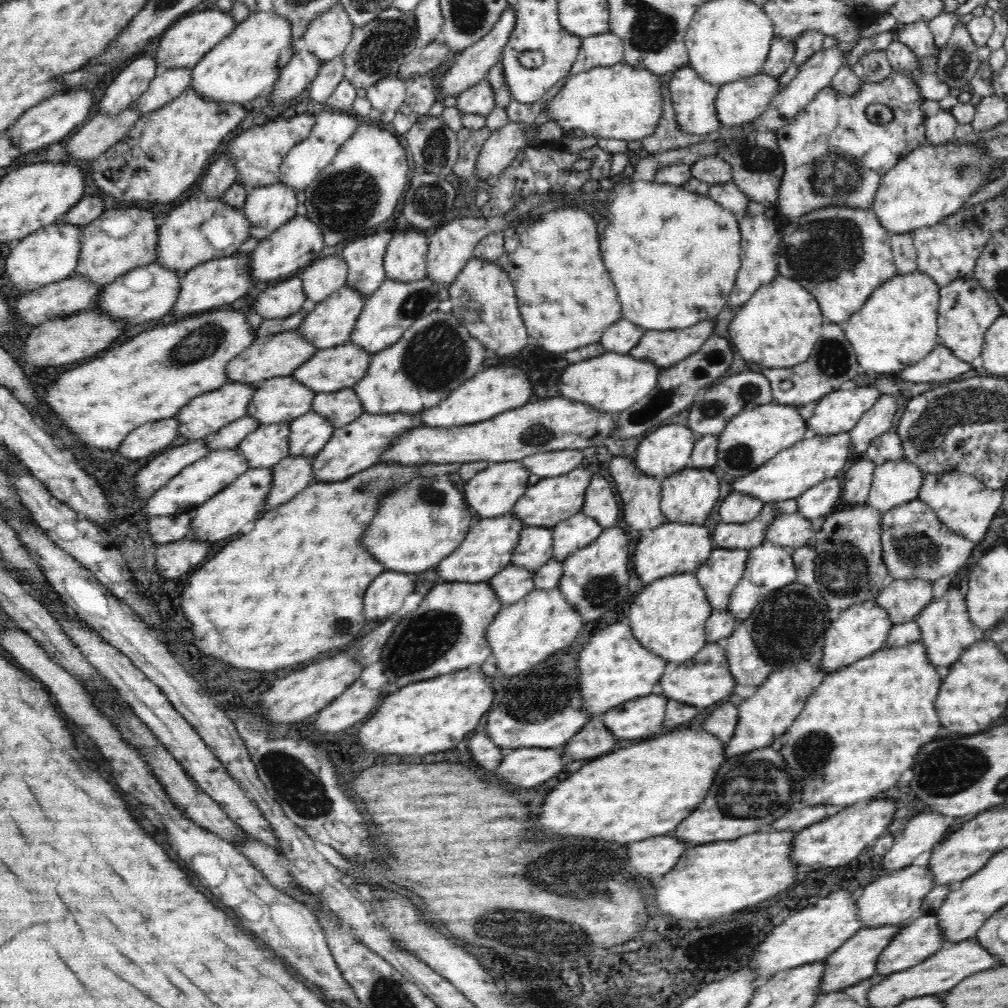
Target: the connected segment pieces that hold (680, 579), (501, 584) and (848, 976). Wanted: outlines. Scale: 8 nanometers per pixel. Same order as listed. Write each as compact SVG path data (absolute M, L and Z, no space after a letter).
M684 572L654 580L624 606L626 604L630 611L630 628L636 640L652 654L667 660L670 667L690 660L707 643L705 624L713 608L696 573Z
M510 563L497 572L489 583L500 604L509 607L535 589L534 575L534 572Z
M907 923L900 924L900 926L868 926L856 932L844 944L840 945L834 952L828 955L826 960L826 972L822 977L821 983L818 985L817 992L820 995L828 992L840 992L848 986L854 986L862 980L870 978L876 973L876 962L880 960L880 953L886 948L886 945L892 940L892 937Z

